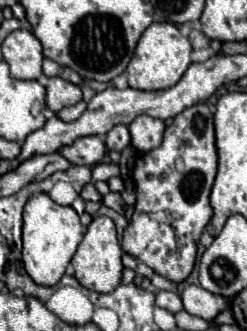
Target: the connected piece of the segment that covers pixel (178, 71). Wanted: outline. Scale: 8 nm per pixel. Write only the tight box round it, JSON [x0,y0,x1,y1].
[125,22,191,90]

